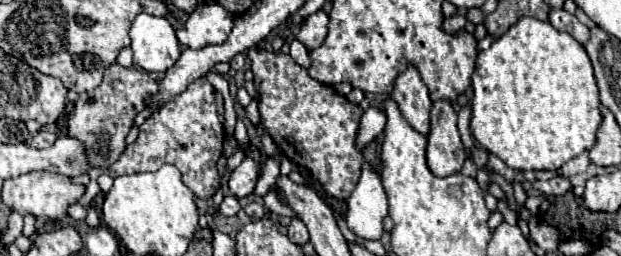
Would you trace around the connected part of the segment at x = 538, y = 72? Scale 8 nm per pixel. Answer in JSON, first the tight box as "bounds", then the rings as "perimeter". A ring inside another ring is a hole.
{"bounds":[470,17,602,171],"perimeter":[[[534,17],[520,19],[486,51],[480,51],[472,89],[470,133],[488,153],[498,155],[512,169],[558,171],[566,161],[582,155],[596,143],[596,129],[602,115],[590,57],[572,35],[554,29],[546,21]]]}

